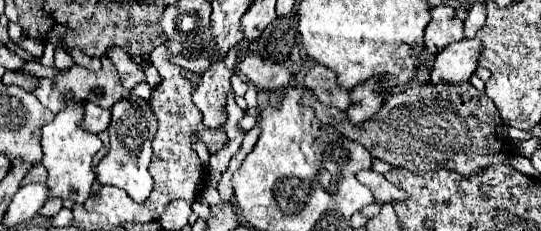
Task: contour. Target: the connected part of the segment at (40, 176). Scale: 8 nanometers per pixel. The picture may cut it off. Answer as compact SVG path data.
M34 165L32 167L32 171L28 171L26 173L26 177L22 179L22 183L26 185L26 183L46 183L46 169L44 169L44 165Z

